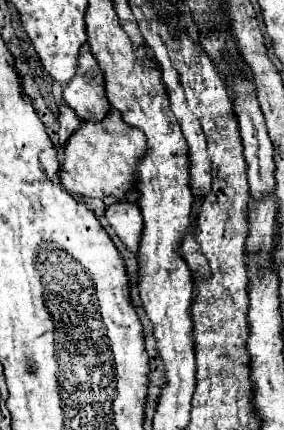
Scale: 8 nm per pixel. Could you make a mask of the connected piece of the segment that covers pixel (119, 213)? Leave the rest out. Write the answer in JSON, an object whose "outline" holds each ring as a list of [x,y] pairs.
{"outline":[[[126,201],[114,203],[114,205],[106,207],[106,219],[110,221],[116,235],[122,239],[126,249],[130,253],[138,255],[140,235],[142,235],[142,229],[144,229],[142,213],[138,211],[138,207],[132,205],[132,203],[126,203]]]}

